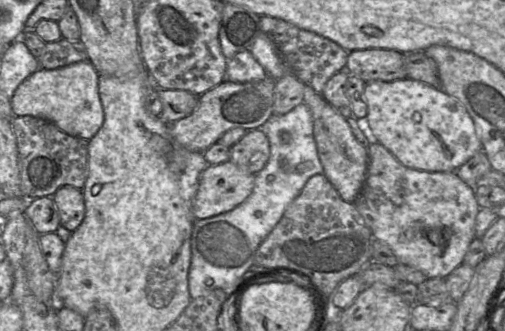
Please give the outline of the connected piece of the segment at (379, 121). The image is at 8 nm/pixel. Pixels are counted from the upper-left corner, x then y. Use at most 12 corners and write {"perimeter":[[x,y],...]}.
{"perimeter":[[410,78],[365,82],[401,164],[454,172],[482,150],[464,105]]}

